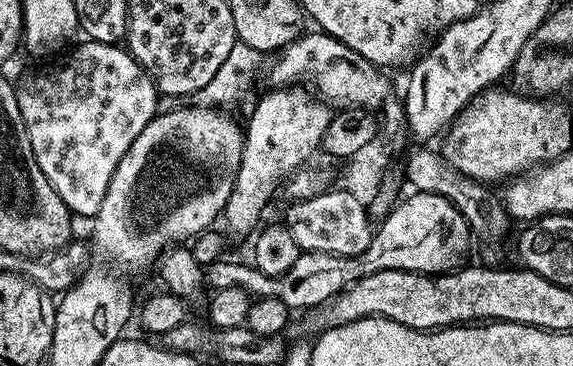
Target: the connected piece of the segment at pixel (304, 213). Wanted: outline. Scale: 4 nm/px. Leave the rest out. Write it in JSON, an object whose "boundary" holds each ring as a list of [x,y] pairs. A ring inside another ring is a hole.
{"boundary":[[[344,188],[317,192],[308,199],[295,200],[288,206],[284,224],[290,229],[301,251],[330,252],[348,258],[369,248],[373,228],[367,206],[357,202]]]}

